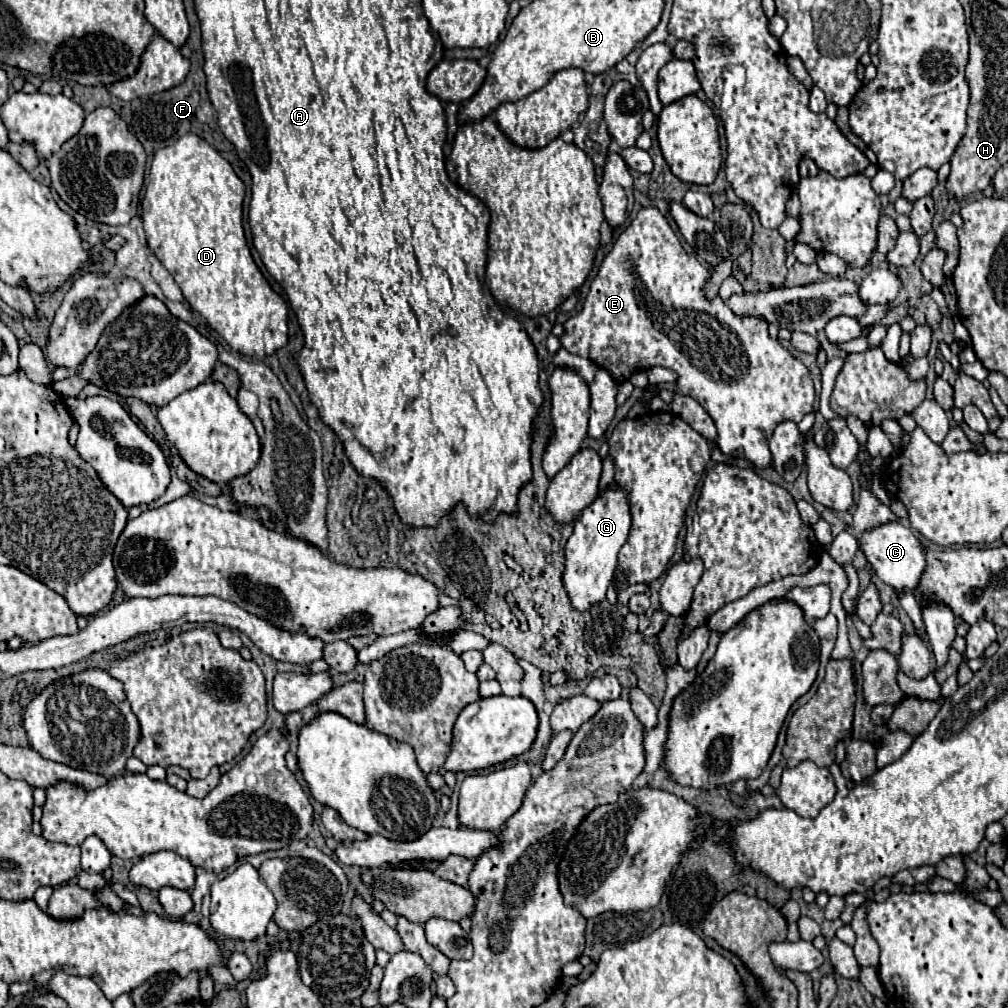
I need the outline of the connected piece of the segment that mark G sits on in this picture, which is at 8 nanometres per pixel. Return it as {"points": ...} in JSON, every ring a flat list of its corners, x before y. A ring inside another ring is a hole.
{"points":[[611,482,575,520,575,530,565,544,565,574,563,584,569,592,571,604,577,610,587,610,589,606,605,600,607,588,611,584,613,572,617,568,617,554,627,542,631,528,629,498,627,490,617,482]]}

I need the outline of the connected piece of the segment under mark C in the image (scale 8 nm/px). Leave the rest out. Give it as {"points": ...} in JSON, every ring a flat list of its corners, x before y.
{"points":[[887,522,871,530,865,530,863,534,857,532,855,536,857,536,861,552,865,554,865,560,885,584,893,588,915,588,919,584,921,574,925,570,925,558,923,558,919,540,909,528,905,528,899,522]]}

